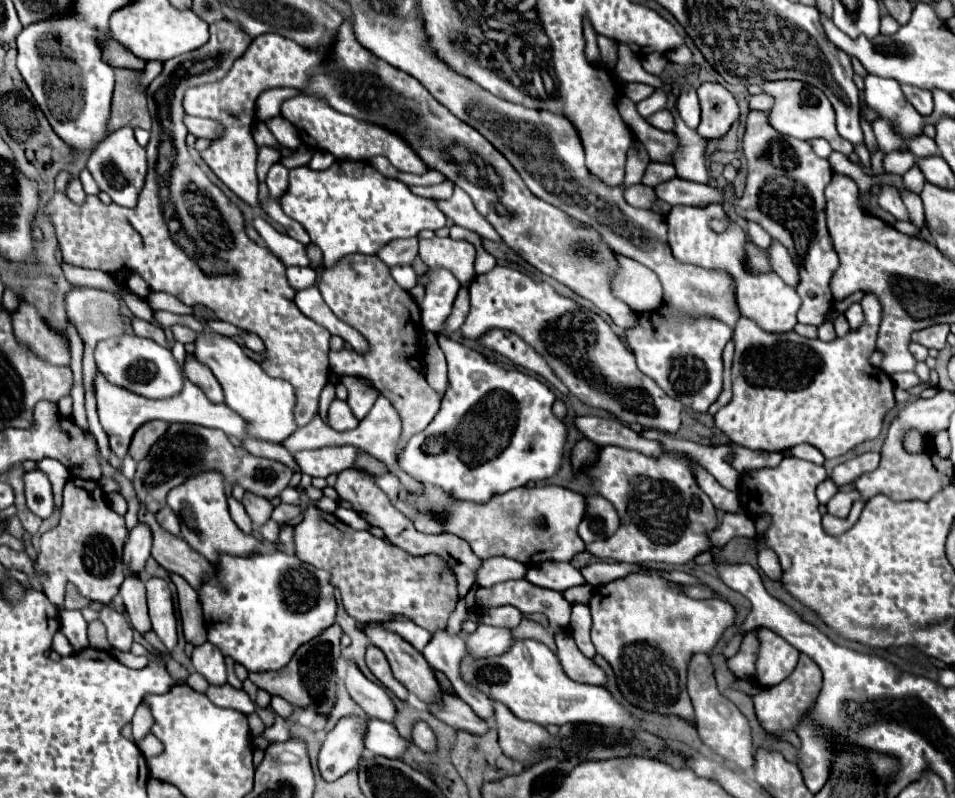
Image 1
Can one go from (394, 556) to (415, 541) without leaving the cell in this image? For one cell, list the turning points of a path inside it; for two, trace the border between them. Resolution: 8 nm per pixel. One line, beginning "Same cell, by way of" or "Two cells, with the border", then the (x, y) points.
Two cells, with the border (384, 537), (391, 544), (396, 544), (415, 556), (435, 553), (445, 560)

